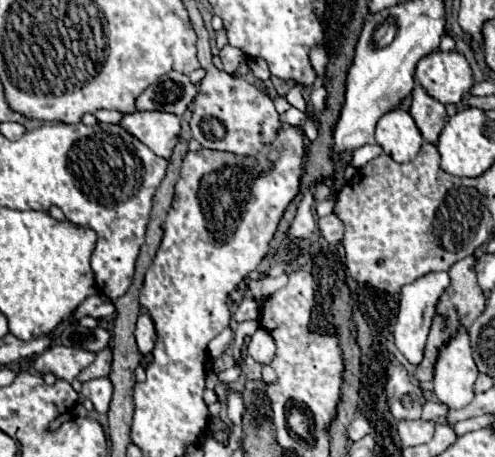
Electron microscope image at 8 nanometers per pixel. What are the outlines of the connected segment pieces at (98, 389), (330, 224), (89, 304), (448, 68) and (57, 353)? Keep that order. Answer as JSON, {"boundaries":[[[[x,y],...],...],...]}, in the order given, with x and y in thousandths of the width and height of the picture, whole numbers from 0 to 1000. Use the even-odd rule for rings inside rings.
{"boundaries":[[[[214,825],[174,834],[166,842],[166,864],[190,882],[198,904],[214,904],[222,882],[222,834]]],[[[683,470],[646,475],[642,497],[646,497],[646,505],[651,505],[655,523],[659,523],[667,536],[683,532],[683,527],[695,519],[695,492],[691,492],[691,484],[683,479]]],[[[194,641],[194,646],[178,650],[178,654],[154,676],[149,698],[158,702],[158,698],[170,694],[170,689],[182,689],[182,694],[190,694],[190,698],[210,698],[210,694],[222,694],[230,681],[234,681],[234,676],[230,676],[230,663],[226,663],[214,646]]],[[[873,112],[848,129],[840,168],[865,208],[889,225],[925,225],[958,186],[958,160],[937,120],[909,112]]],[[[101,755],[85,777],[73,781],[69,807],[77,816],[105,816],[117,829],[129,834],[149,834],[158,812],[178,803],[190,790],[190,772],[149,764],[149,759],[129,759],[129,755]]]]}

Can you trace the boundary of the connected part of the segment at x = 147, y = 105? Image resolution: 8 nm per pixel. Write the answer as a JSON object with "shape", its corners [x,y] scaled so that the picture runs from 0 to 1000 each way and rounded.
{"shape":[[[360,155],[327,164],[311,186],[303,186],[275,221],[279,243],[339,243],[368,252],[392,221],[400,195],[384,173]]]}

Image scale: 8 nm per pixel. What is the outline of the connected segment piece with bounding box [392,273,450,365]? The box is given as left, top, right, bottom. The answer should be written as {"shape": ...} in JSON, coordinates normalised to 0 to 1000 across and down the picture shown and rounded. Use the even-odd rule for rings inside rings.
{"shape":[[[861,597],[853,606],[844,606],[840,615],[816,624],[808,632],[808,681],[800,694],[800,711],[796,711],[796,746],[800,759],[808,764],[808,772],[832,794],[844,799],[853,790],[857,777],[857,755],[861,755],[861,737],[873,711],[873,698],[881,689],[881,663],[893,646],[893,637],[905,628],[909,611],[901,597]]]}

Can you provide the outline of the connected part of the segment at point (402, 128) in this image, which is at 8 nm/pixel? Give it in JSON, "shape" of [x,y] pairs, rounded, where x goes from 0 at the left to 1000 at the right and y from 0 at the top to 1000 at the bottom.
{"shape":[[[784,243],[760,274],[760,313],[804,357],[832,352],[848,322],[853,295],[824,243]]]}

